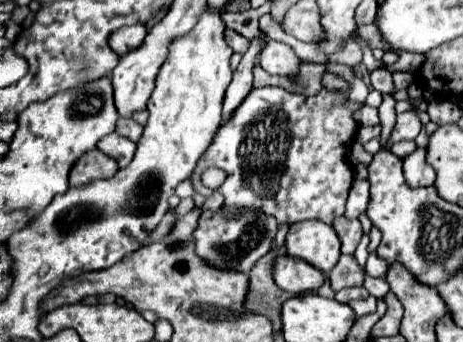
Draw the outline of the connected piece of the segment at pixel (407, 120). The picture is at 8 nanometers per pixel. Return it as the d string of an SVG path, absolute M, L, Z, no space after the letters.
M413 105L411 111L397 115L397 123L395 123L395 129L393 129L391 143L403 141L403 139L415 139L419 135L421 127L423 125L421 125L421 119L419 119L419 107Z

